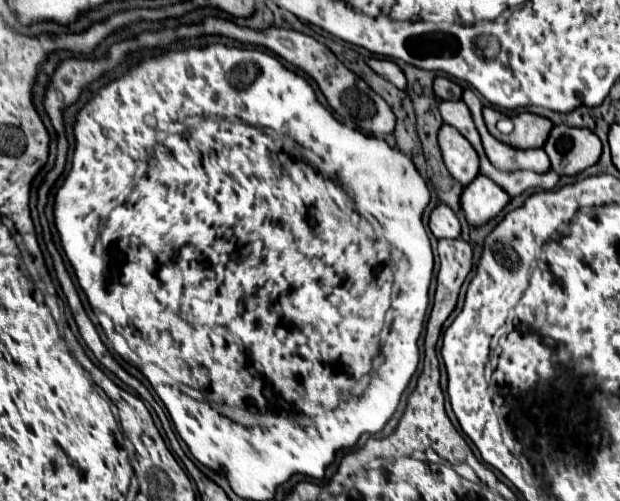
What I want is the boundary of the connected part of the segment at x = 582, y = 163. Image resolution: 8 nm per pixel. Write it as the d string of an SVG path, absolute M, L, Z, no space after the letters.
M555 125L543 147L551 159L551 169L559 175L575 175L597 163L601 157L601 139L591 129Z

